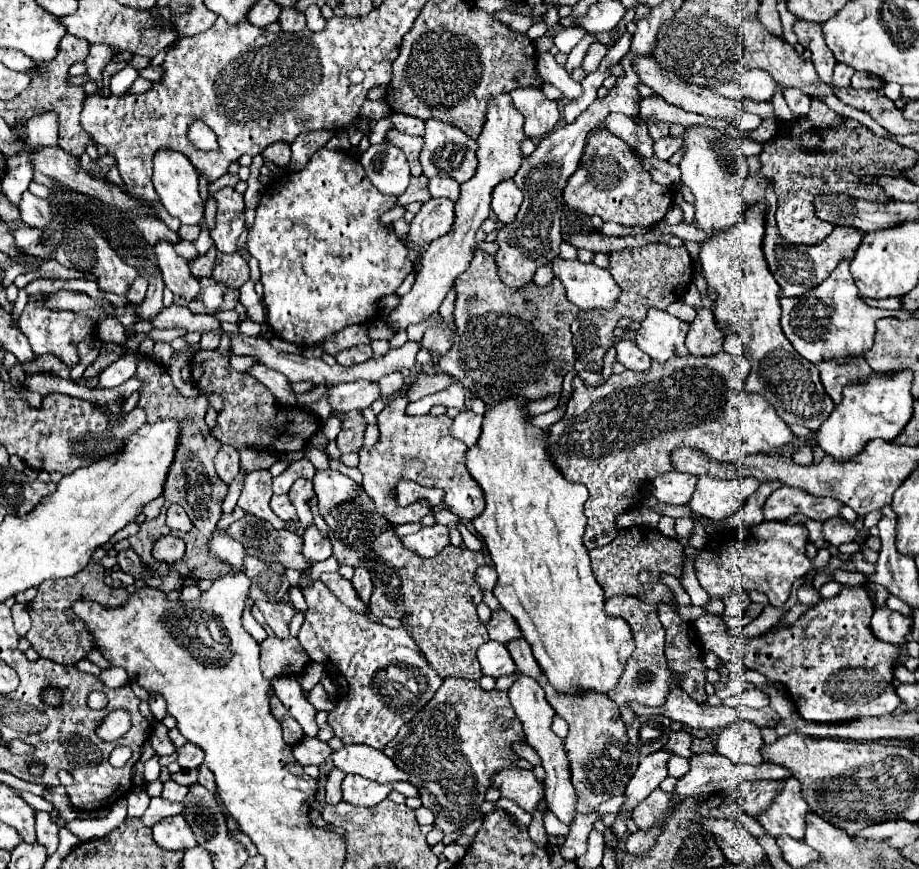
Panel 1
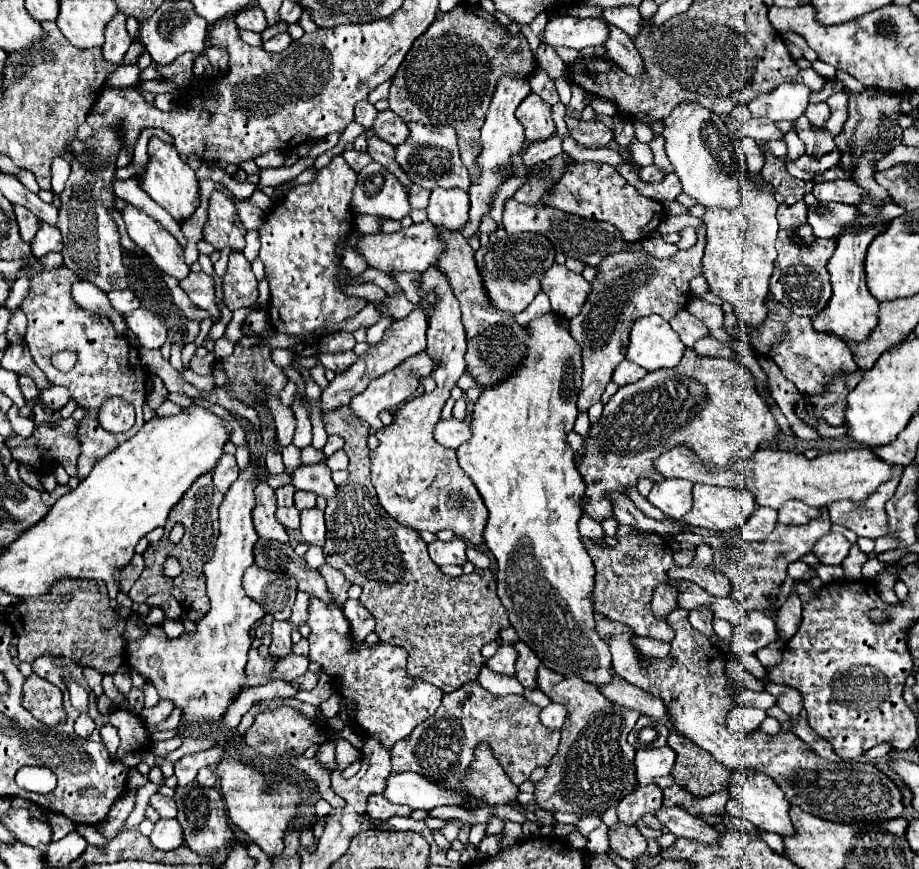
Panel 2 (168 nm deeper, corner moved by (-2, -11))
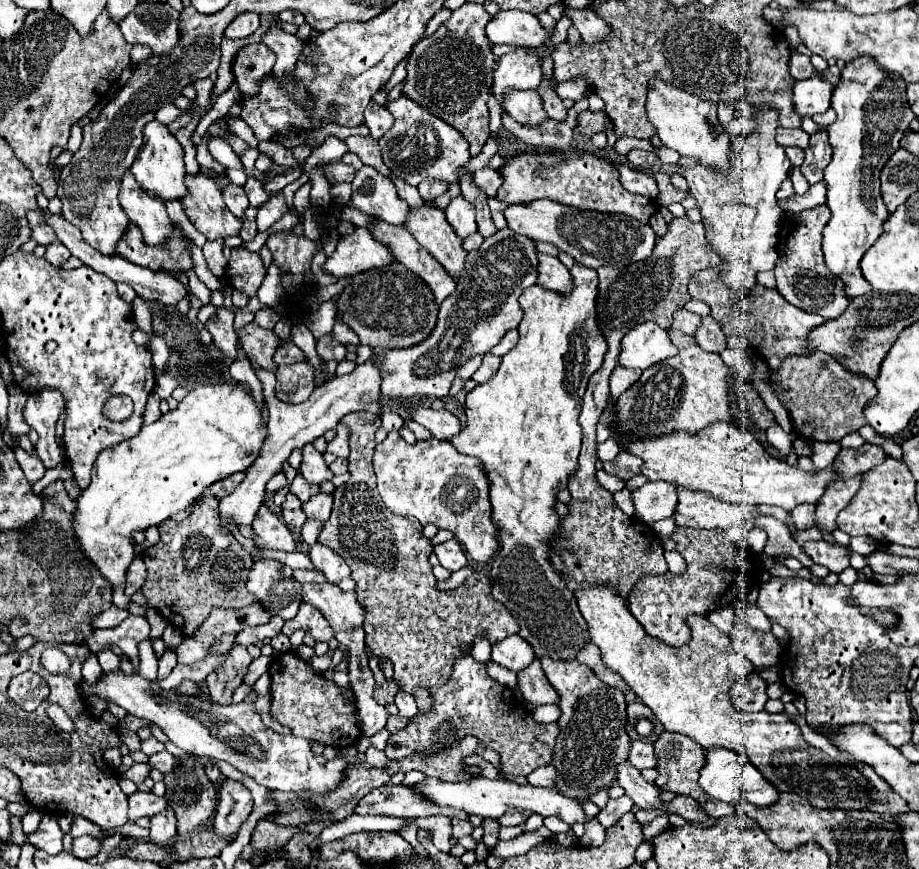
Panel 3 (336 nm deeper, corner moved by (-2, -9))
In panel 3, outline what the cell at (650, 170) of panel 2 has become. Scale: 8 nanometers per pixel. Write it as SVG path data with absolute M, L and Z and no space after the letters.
M623 164L619 168L619 174L621 174L621 184L629 190L629 192L635 192L635 194L643 194L647 198L655 198L657 196L657 182L651 174L643 172L643 170L635 170L627 164Z

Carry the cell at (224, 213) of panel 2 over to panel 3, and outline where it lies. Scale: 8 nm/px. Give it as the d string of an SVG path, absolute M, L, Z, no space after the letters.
M187 176L187 196L181 198L181 204L189 216L189 220L195 224L195 228L207 236L207 240L219 240L229 236L239 236L241 218L235 218L223 202L221 190L217 184L203 176Z

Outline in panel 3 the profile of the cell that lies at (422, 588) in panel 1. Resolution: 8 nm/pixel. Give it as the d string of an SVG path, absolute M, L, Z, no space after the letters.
M347 414L345 418L349 424L349 474L353 484L343 484L333 492L333 512L319 534L319 544L335 550L351 568L351 578L357 582L357 600L365 608L363 628L367 634L367 648L393 662L395 680L403 692L413 694L417 686L429 690L431 686L439 686L451 678L455 658L465 654L477 636L483 636L495 644L511 634L517 634L519 626L505 606L491 596L491 580L481 572L471 574L469 580L455 590L437 590L437 580L429 564L431 542L423 536L423 526L415 522L415 518L389 512L375 486L371 456L375 450L375 432L381 426L381 420L373 414Z

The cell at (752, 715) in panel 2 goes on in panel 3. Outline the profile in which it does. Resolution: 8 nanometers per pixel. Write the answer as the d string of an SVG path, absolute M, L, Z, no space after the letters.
M749 674L741 682L737 682L731 690L733 706L739 712L761 712L765 708L765 702L769 696L765 694L767 684L759 674Z

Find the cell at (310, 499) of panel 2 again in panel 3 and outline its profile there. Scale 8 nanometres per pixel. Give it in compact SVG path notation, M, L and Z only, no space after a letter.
M301 474L293 480L293 484L289 486L289 490L301 500L301 502L307 502L311 496L315 496L315 494L319 494L319 486L315 486L315 484L309 484Z

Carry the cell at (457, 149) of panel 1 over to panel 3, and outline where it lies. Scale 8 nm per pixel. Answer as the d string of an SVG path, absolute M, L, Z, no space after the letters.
M405 96L391 102L387 110L393 114L395 124L383 138L379 138L379 146L383 152L383 162L393 170L393 174L413 186L423 180L443 180L447 184L455 184L459 180L459 168L471 158L467 140L461 138L453 126L435 118Z

